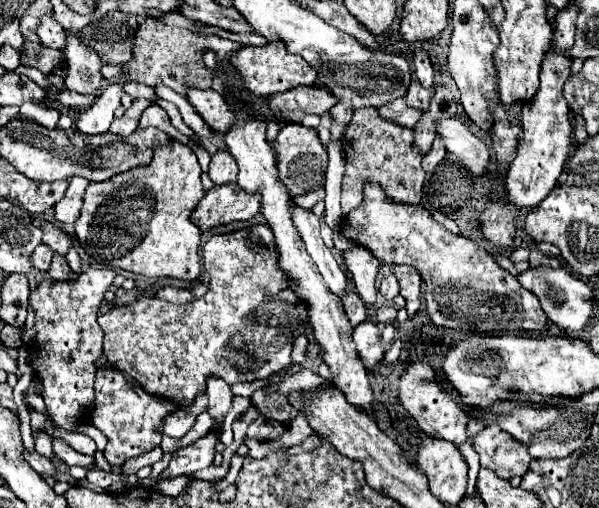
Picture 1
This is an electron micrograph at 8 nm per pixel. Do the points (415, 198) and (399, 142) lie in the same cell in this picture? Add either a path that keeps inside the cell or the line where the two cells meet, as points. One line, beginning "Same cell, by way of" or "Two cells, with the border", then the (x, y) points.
Same cell, by way of (401, 170)

